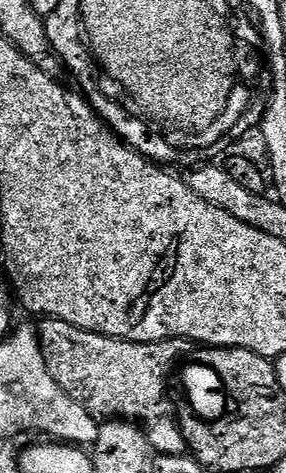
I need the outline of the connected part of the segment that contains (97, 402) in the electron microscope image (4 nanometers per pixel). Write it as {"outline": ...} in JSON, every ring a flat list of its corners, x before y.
{"outline":[[48,317,42,318,35,328,38,341,41,343,43,361,51,377,55,377,55,385,59,385,59,389,63,389,75,401,79,401,79,405,83,405,87,413,91,413,101,421,128,420,140,425,146,438,149,439,150,448,157,455,184,456,186,454,185,434,181,428,179,407,173,404,173,399,169,396,169,374,172,373,173,366,175,371,178,364,188,360,195,350,194,344,188,339,132,343,126,339,116,339,87,329,79,329,62,319]]}

